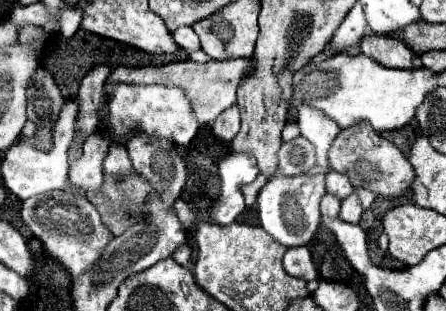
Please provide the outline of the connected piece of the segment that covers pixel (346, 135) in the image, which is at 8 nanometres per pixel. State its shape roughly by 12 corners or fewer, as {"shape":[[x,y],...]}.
{"shape":[[368,123],[342,129],[334,171],[380,197],[412,189],[414,167]]}

